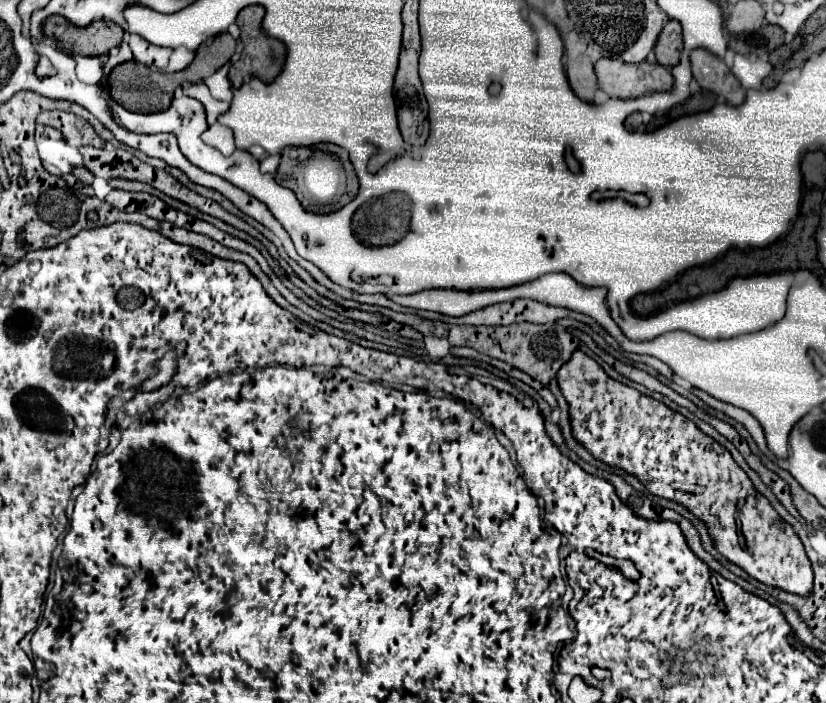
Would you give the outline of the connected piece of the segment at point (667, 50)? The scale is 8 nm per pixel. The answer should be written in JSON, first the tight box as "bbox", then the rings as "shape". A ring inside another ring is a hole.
{"bbox":[654,20,682,66],"shape":[[[668,20],[666,26],[662,28],[658,42],[654,46],[656,60],[662,66],[676,66],[680,62],[680,52],[682,52],[682,30],[678,20]]]}

